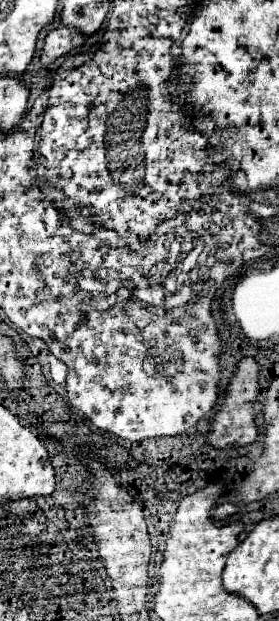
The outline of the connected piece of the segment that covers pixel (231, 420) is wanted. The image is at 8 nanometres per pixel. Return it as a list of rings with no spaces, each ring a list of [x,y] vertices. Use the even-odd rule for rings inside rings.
[[[242,358],[238,364],[238,370],[228,386],[224,404],[220,412],[216,414],[208,442],[216,448],[228,448],[228,446],[248,446],[258,440],[258,424],[256,424],[256,398],[260,394],[258,388],[258,362],[254,358]]]

